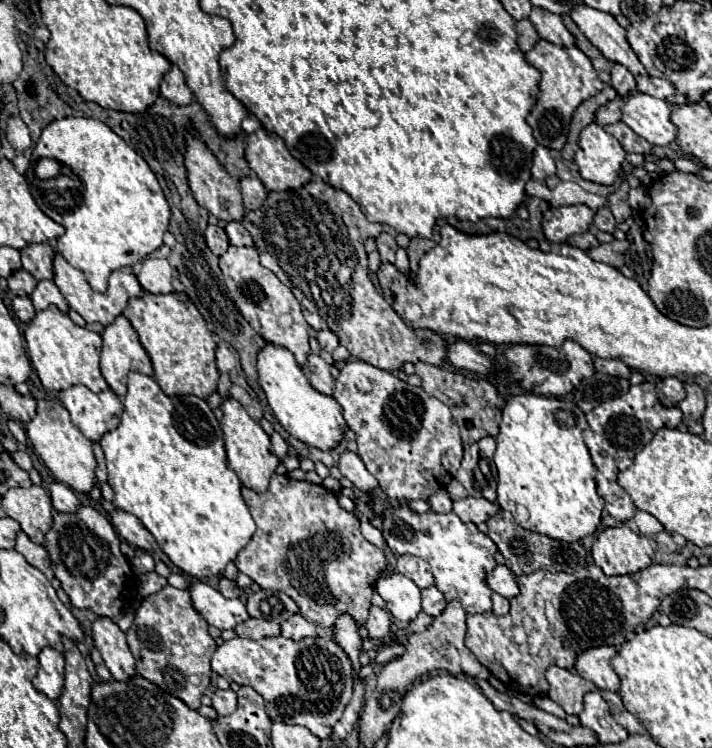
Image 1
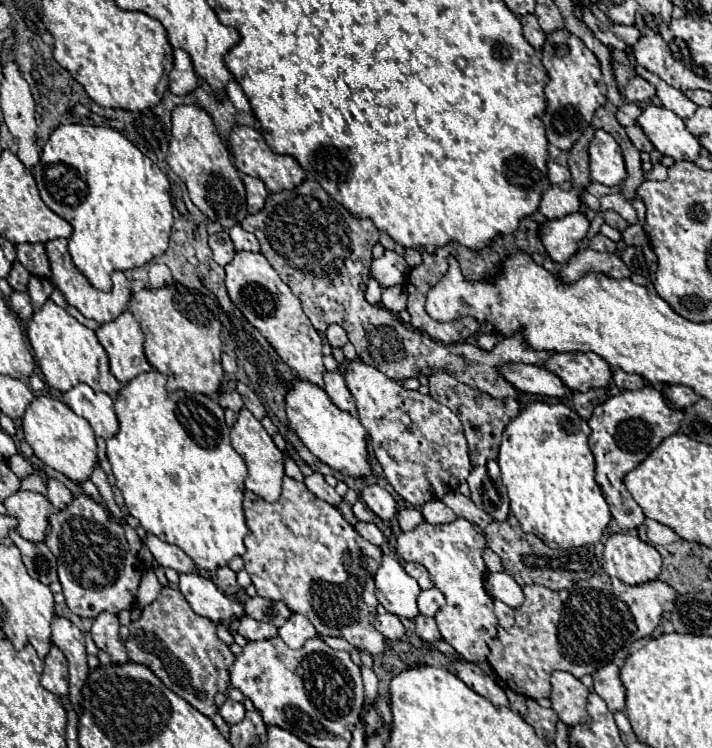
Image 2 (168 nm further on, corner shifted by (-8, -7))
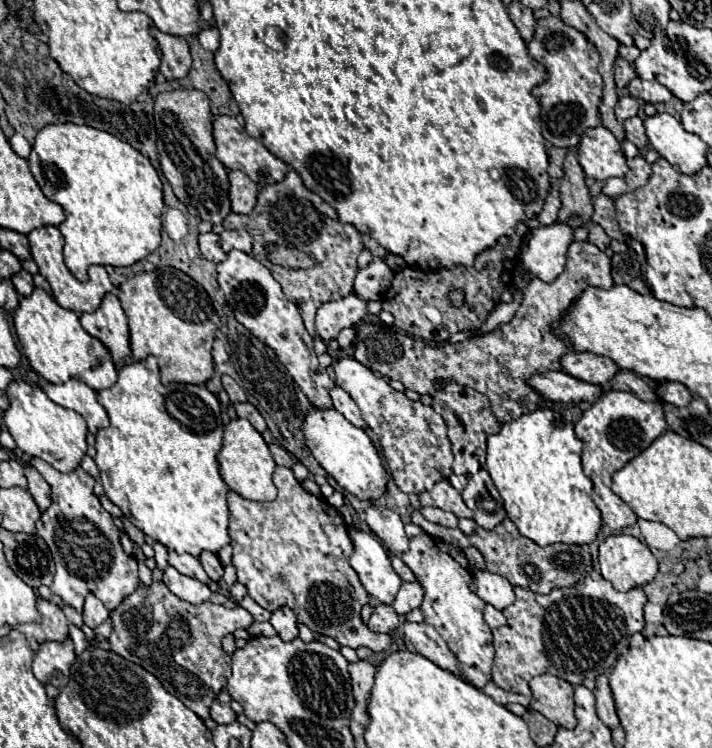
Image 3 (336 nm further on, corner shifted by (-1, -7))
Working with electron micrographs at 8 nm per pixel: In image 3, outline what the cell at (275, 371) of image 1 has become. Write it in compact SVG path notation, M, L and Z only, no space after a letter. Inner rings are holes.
M313 408L305 418L305 440L317 462L337 480L337 484L359 500L379 500L387 490L387 472L383 470L381 456L365 430L353 426L335 408Z

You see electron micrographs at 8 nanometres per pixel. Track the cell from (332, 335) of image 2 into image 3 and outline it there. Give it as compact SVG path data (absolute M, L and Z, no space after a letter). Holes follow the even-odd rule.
M345 296L343 300L331 300L319 306L315 326L317 334L327 342L337 338L337 334L347 326L357 326L367 314L367 302L357 300L357 296Z

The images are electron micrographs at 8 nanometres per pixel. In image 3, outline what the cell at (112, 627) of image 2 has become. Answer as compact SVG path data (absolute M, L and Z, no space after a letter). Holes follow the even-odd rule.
M87 594L85 604L83 604L83 622L89 628L95 628L107 618L109 618L109 610L103 606L103 602L95 594Z

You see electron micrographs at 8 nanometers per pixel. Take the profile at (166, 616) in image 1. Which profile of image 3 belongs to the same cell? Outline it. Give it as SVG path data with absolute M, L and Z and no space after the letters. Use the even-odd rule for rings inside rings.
M163 582L137 586L117 608L111 610L111 650L151 672L167 692L177 696L201 720L209 718L209 706L231 676L231 656L221 648L221 638L235 628L249 628L253 618L241 606L227 610L221 604L189 604L177 598Z

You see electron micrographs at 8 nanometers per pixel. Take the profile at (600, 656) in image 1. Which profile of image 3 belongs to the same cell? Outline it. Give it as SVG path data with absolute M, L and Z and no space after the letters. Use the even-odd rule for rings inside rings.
M601 674L597 678L597 686L593 690L595 694L595 708L597 708L597 716L603 720L603 724L607 728L617 728L619 726L619 718L617 718L617 712L615 712L615 702L613 702L613 694L611 694L611 688L609 688L609 682L607 682L607 676Z

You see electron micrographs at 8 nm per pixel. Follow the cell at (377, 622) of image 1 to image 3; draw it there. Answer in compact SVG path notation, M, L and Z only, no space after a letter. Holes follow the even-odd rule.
M373 604L373 614L371 614L371 620L369 620L369 630L373 632L385 632L385 634L391 634L399 628L401 620L397 616L397 612L393 610L393 606L389 604Z

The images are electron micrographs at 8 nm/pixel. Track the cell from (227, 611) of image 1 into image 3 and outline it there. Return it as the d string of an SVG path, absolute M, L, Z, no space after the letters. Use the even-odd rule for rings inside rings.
M167 566L163 570L163 582L175 596L179 596L181 600L187 600L191 604L201 604L211 598L211 590L207 586L203 586L201 582L197 582L189 576L183 576L173 566Z

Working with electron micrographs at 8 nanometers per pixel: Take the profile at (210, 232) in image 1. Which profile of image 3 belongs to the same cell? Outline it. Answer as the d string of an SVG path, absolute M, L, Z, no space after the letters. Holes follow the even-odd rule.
M207 232L207 234L199 234L199 248L203 258L211 260L211 262L223 262L227 258L227 254L223 252L223 248L219 246L219 236L215 232Z

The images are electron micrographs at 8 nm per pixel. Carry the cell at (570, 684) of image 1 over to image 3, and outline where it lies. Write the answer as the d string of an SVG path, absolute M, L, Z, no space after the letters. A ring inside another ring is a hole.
M543 674L529 680L531 686L531 704L529 710L543 714L555 726L573 730L577 726L573 714L573 686L557 676Z

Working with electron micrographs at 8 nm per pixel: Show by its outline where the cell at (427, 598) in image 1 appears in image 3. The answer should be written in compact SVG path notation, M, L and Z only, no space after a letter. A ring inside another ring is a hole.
M403 582L395 600L393 600L393 608L397 614L405 616L409 614L413 608L419 608L423 600L423 588L419 582Z

